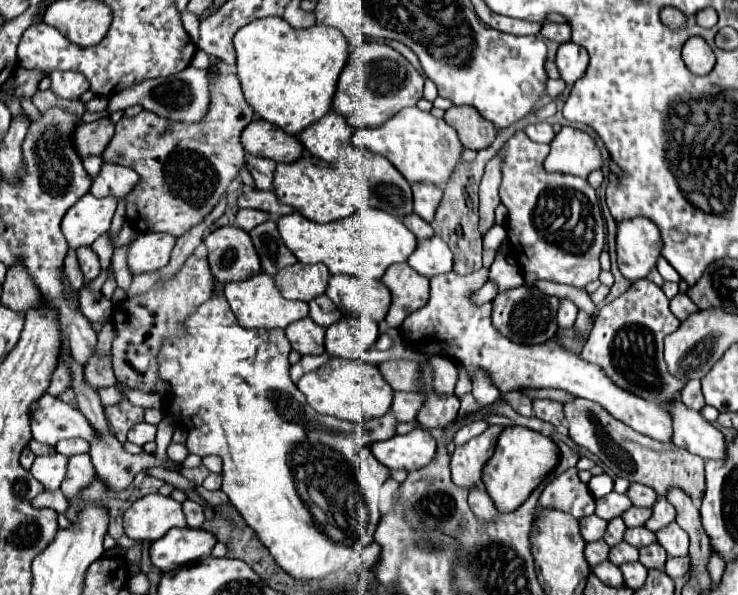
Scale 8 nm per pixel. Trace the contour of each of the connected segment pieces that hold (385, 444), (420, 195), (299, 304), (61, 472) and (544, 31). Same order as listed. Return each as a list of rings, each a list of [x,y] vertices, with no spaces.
[[[413,429],[407,435],[395,435],[387,441],[377,441],[371,451],[379,463],[389,469],[421,469],[435,457],[437,441],[427,429]]]
[[[415,183],[411,185],[413,189],[413,211],[423,217],[427,223],[433,221],[437,205],[441,203],[443,189],[431,183]]]
[[[257,273],[245,281],[231,281],[225,285],[225,299],[229,301],[239,325],[243,327],[281,327],[285,329],[289,323],[303,319],[309,315],[305,301],[289,301],[277,293],[277,285],[271,275]]]
[[[59,453],[51,455],[51,457],[45,455],[45,457],[37,457],[33,461],[31,475],[43,483],[45,491],[55,493],[55,491],[59,491],[59,485],[65,477],[65,469],[67,469],[67,457],[61,457]]]
[[[547,21],[543,23],[541,28],[541,35],[549,41],[555,41],[555,43],[565,43],[571,39],[571,25],[569,23],[553,23]]]

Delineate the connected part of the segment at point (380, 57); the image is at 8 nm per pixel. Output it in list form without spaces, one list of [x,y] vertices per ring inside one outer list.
[[[365,41],[349,57],[345,69],[339,75],[337,91],[333,97],[333,111],[347,117],[349,125],[357,129],[379,127],[401,109],[415,105],[421,97],[423,97],[423,75],[419,75],[417,69],[389,45]]]

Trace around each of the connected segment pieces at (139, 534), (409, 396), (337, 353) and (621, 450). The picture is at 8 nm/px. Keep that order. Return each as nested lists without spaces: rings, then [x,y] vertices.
[[[161,493],[137,499],[123,515],[127,537],[135,541],[155,541],[173,527],[185,527],[181,503]]]
[[[395,391],[391,409],[393,409],[397,421],[415,421],[424,401],[424,396],[417,392]]]
[[[341,317],[341,321],[327,327],[325,351],[333,357],[361,359],[379,337],[377,323],[367,317]]]
[[[573,399],[563,405],[565,419],[569,423],[569,437],[579,445],[599,457],[599,461],[617,477],[629,479],[633,483],[643,483],[655,489],[659,495],[665,495],[669,487],[681,487],[693,499],[699,499],[705,491],[703,459],[681,449],[673,443],[653,441],[635,429],[629,429],[625,423],[617,421],[611,413],[605,413],[601,405],[589,399]]]

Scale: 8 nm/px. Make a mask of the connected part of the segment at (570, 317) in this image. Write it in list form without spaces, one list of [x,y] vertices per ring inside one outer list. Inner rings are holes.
[[[561,299],[559,303],[559,313],[557,313],[557,321],[559,321],[559,329],[569,329],[573,327],[577,317],[577,305],[569,299]]]

